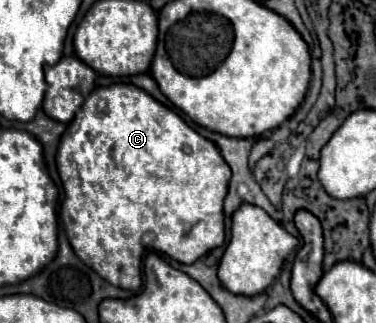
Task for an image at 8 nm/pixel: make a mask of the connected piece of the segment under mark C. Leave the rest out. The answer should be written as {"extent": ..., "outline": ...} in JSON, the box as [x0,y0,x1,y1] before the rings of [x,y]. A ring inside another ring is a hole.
{"extent":[56,82,230,290],"outline":[[[118,82],[118,84],[110,84],[110,86],[100,86],[100,88],[96,88],[92,92],[84,100],[82,108],[76,112],[74,120],[68,124],[66,132],[62,134],[56,162],[58,162],[58,174],[60,174],[60,180],[64,184],[64,194],[66,194],[66,200],[62,202],[62,208],[60,208],[60,218],[64,222],[68,240],[70,240],[76,256],[86,266],[94,268],[104,280],[108,280],[114,286],[120,286],[120,288],[126,288],[126,290],[138,290],[140,288],[140,260],[142,260],[144,252],[164,252],[170,258],[182,262],[182,264],[192,264],[194,260],[198,260],[200,256],[204,256],[212,248],[222,246],[222,242],[224,242],[224,212],[222,212],[222,204],[224,204],[224,196],[226,196],[228,182],[230,182],[230,168],[228,168],[228,164],[222,160],[222,154],[218,152],[216,144],[206,140],[204,136],[200,136],[174,110],[166,108],[154,96],[150,96],[146,90],[142,90],[142,88],[134,86],[134,84]],[[146,234],[154,234],[152,242],[144,242]]]}

